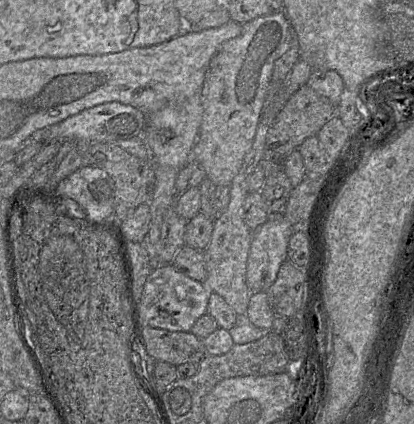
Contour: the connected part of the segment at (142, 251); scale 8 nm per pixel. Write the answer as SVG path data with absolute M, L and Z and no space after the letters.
M126 242L131 269L131 289L134 299L139 302L144 284L154 269L154 258L150 258L145 242Z

